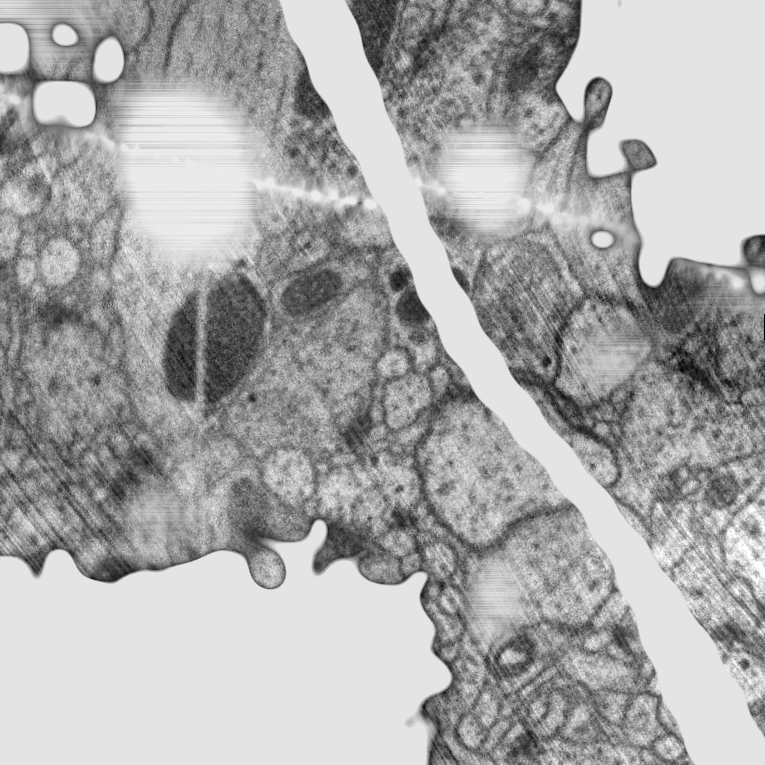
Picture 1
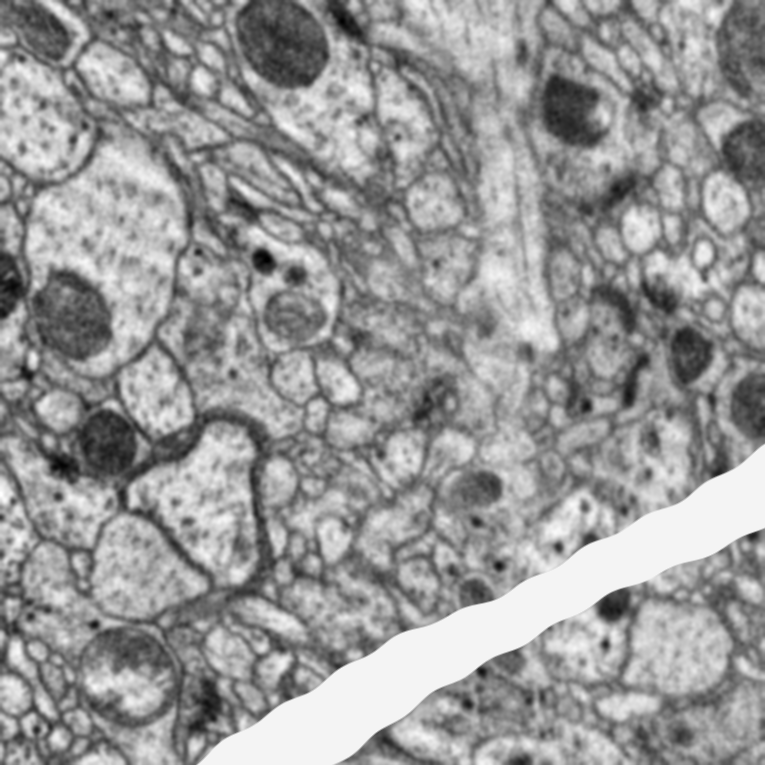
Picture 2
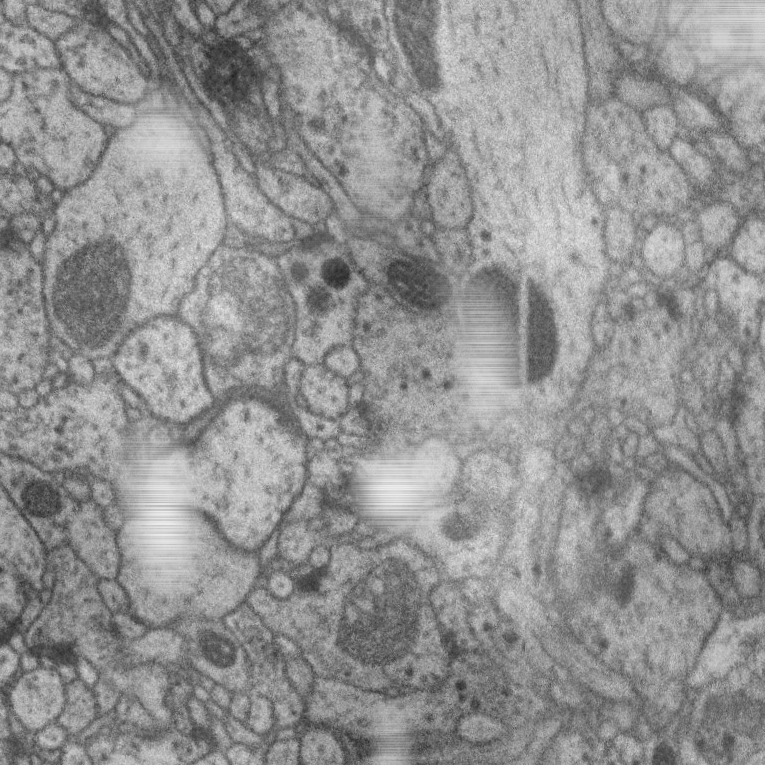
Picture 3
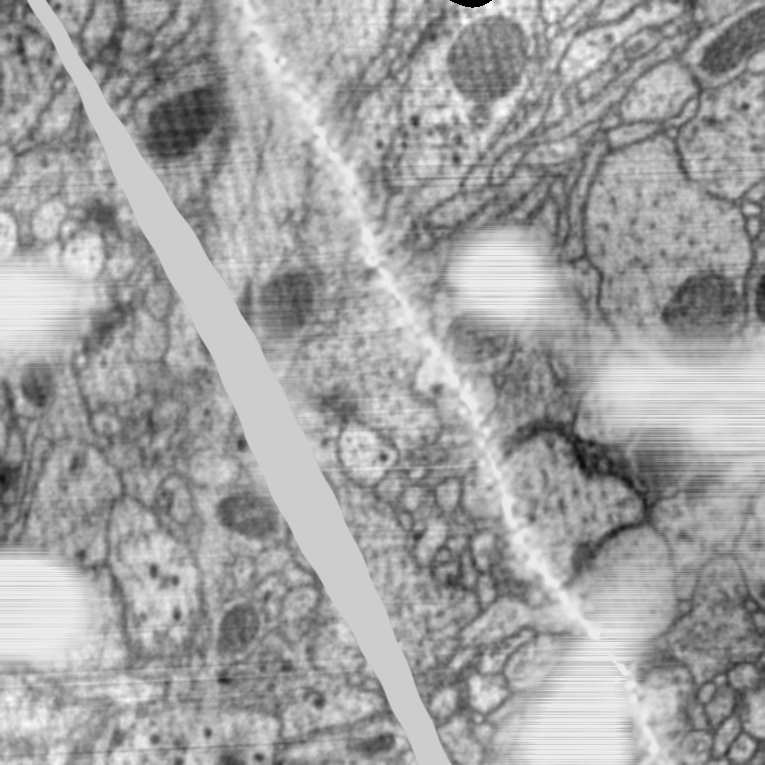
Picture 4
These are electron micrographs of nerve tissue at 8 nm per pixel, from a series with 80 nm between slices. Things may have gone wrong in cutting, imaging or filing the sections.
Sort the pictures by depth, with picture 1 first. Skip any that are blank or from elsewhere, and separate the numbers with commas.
1, 3, 4, 2

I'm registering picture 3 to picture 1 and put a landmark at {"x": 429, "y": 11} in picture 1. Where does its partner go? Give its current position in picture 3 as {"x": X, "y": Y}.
{"x": 361, "y": 16}

